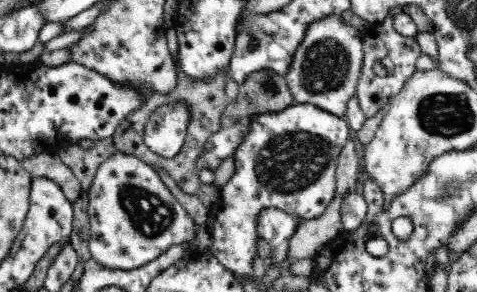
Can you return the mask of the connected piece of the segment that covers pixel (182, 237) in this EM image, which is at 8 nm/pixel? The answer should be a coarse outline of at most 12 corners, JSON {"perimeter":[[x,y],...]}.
{"perimeter":[[118,152],[88,190],[90,254],[141,267],[197,237],[157,171]]}

